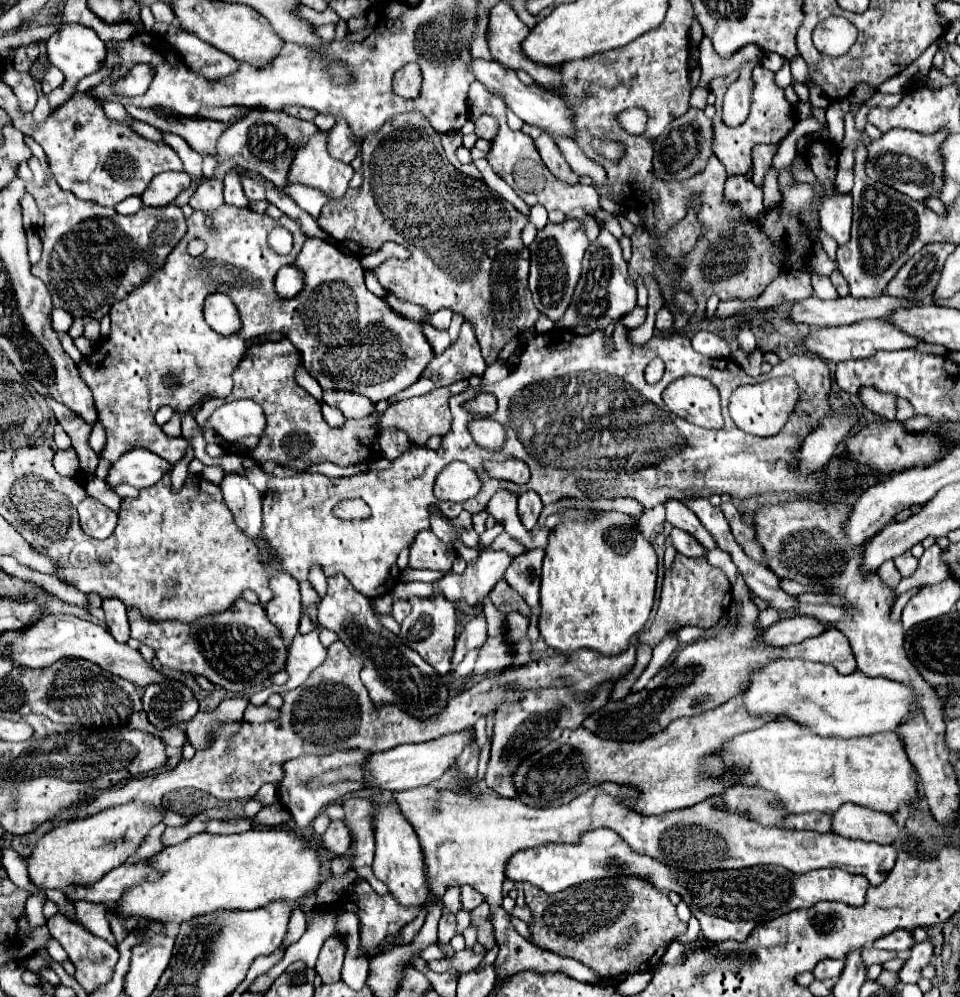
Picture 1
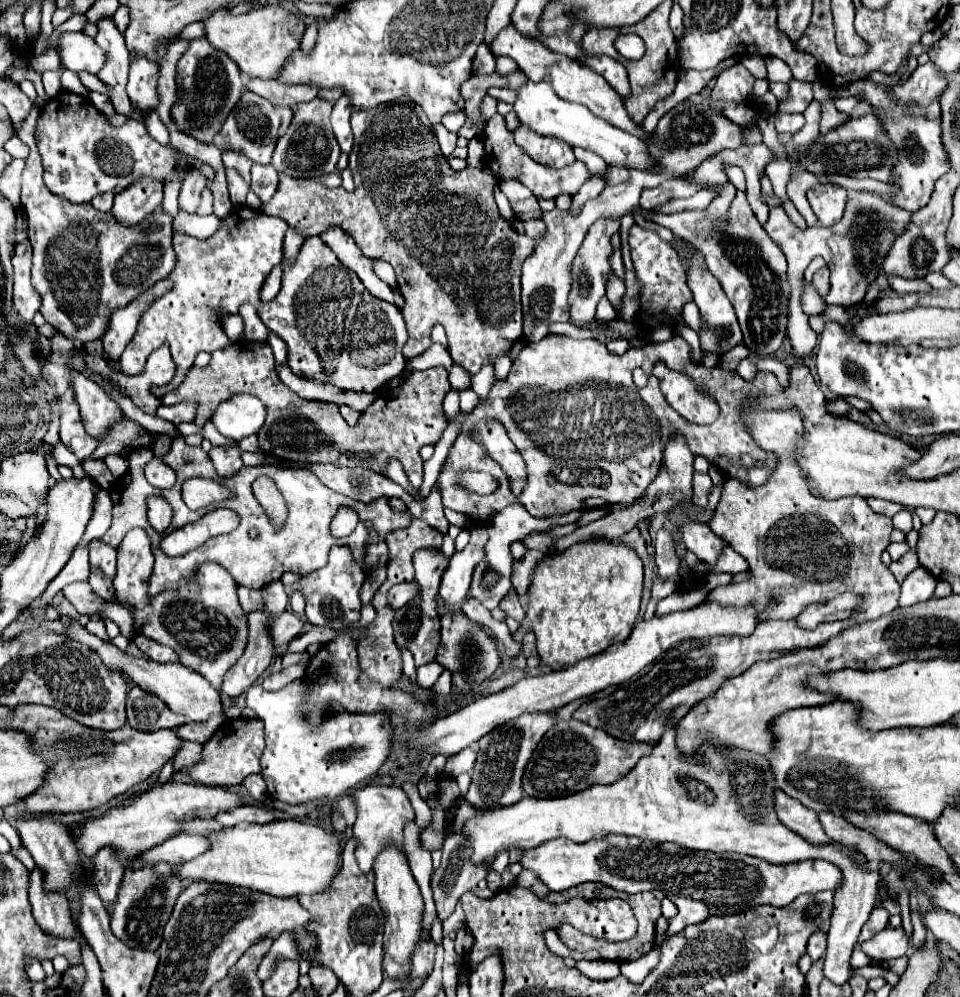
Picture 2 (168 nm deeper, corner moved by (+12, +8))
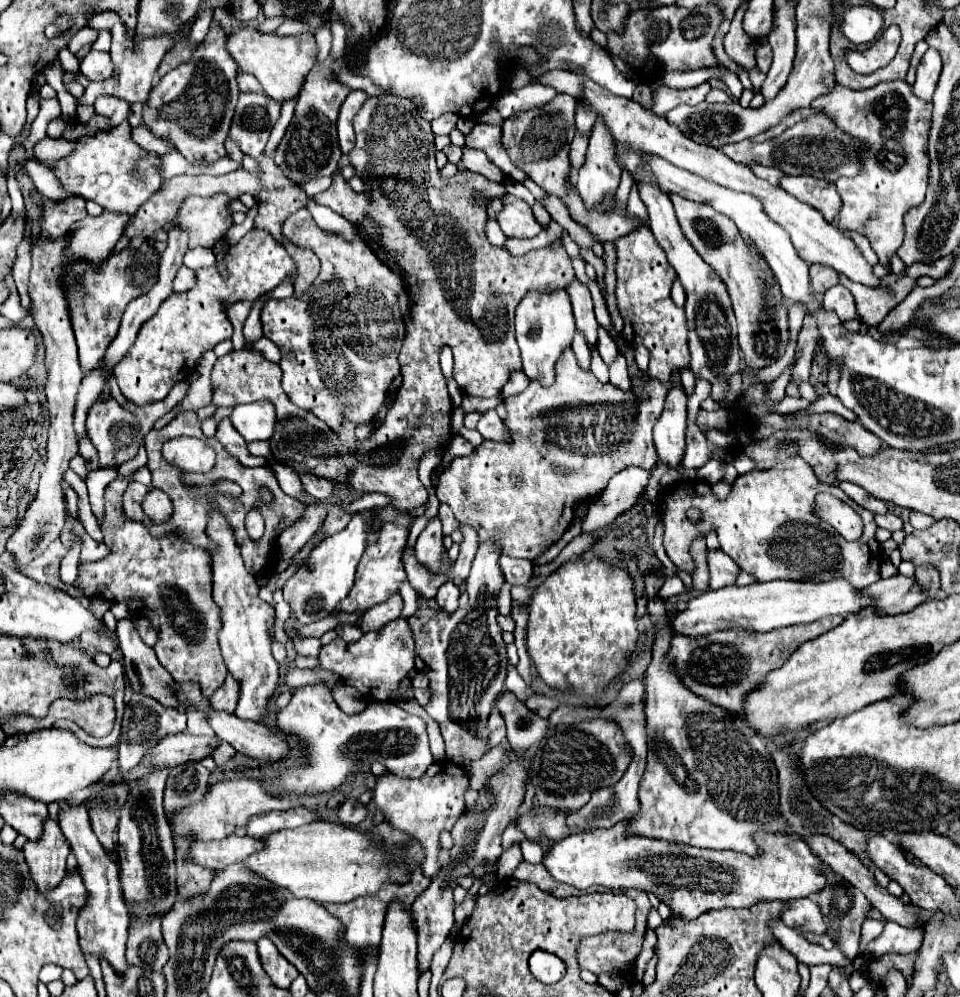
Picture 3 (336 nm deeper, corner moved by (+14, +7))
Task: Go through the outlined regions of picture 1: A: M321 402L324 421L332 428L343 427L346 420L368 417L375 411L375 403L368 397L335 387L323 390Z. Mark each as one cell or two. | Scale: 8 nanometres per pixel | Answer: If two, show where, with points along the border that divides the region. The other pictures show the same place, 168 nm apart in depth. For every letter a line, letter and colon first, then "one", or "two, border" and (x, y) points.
A: two, border (322, 403), (335, 406), (347, 419)

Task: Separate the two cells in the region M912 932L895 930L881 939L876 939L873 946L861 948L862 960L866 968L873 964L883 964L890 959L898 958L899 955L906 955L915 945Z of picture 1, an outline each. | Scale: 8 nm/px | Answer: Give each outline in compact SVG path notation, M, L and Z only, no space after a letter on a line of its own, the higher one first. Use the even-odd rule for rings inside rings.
M895 930L881 939L876 939L873 947L880 950L896 951L899 955L906 955L915 945L915 940L912 936L910 931Z
M873 946L861 948L861 954L866 968L873 964L887 963L890 959L899 957L896 951L875 949Z

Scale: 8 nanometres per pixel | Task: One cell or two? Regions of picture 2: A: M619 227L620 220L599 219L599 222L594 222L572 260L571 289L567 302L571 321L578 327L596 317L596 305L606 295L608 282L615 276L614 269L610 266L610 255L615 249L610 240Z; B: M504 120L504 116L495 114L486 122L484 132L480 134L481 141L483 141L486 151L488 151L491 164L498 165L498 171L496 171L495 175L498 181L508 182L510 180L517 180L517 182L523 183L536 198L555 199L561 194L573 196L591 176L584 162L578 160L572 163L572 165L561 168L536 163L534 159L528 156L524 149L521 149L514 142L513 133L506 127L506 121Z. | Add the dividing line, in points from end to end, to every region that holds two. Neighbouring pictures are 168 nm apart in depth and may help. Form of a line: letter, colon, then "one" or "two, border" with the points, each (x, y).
A: one
B: one

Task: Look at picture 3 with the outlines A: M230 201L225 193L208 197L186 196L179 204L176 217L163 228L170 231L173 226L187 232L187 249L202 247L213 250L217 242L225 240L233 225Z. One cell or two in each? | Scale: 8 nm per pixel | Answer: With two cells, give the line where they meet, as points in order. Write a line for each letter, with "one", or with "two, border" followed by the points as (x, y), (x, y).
A: one

